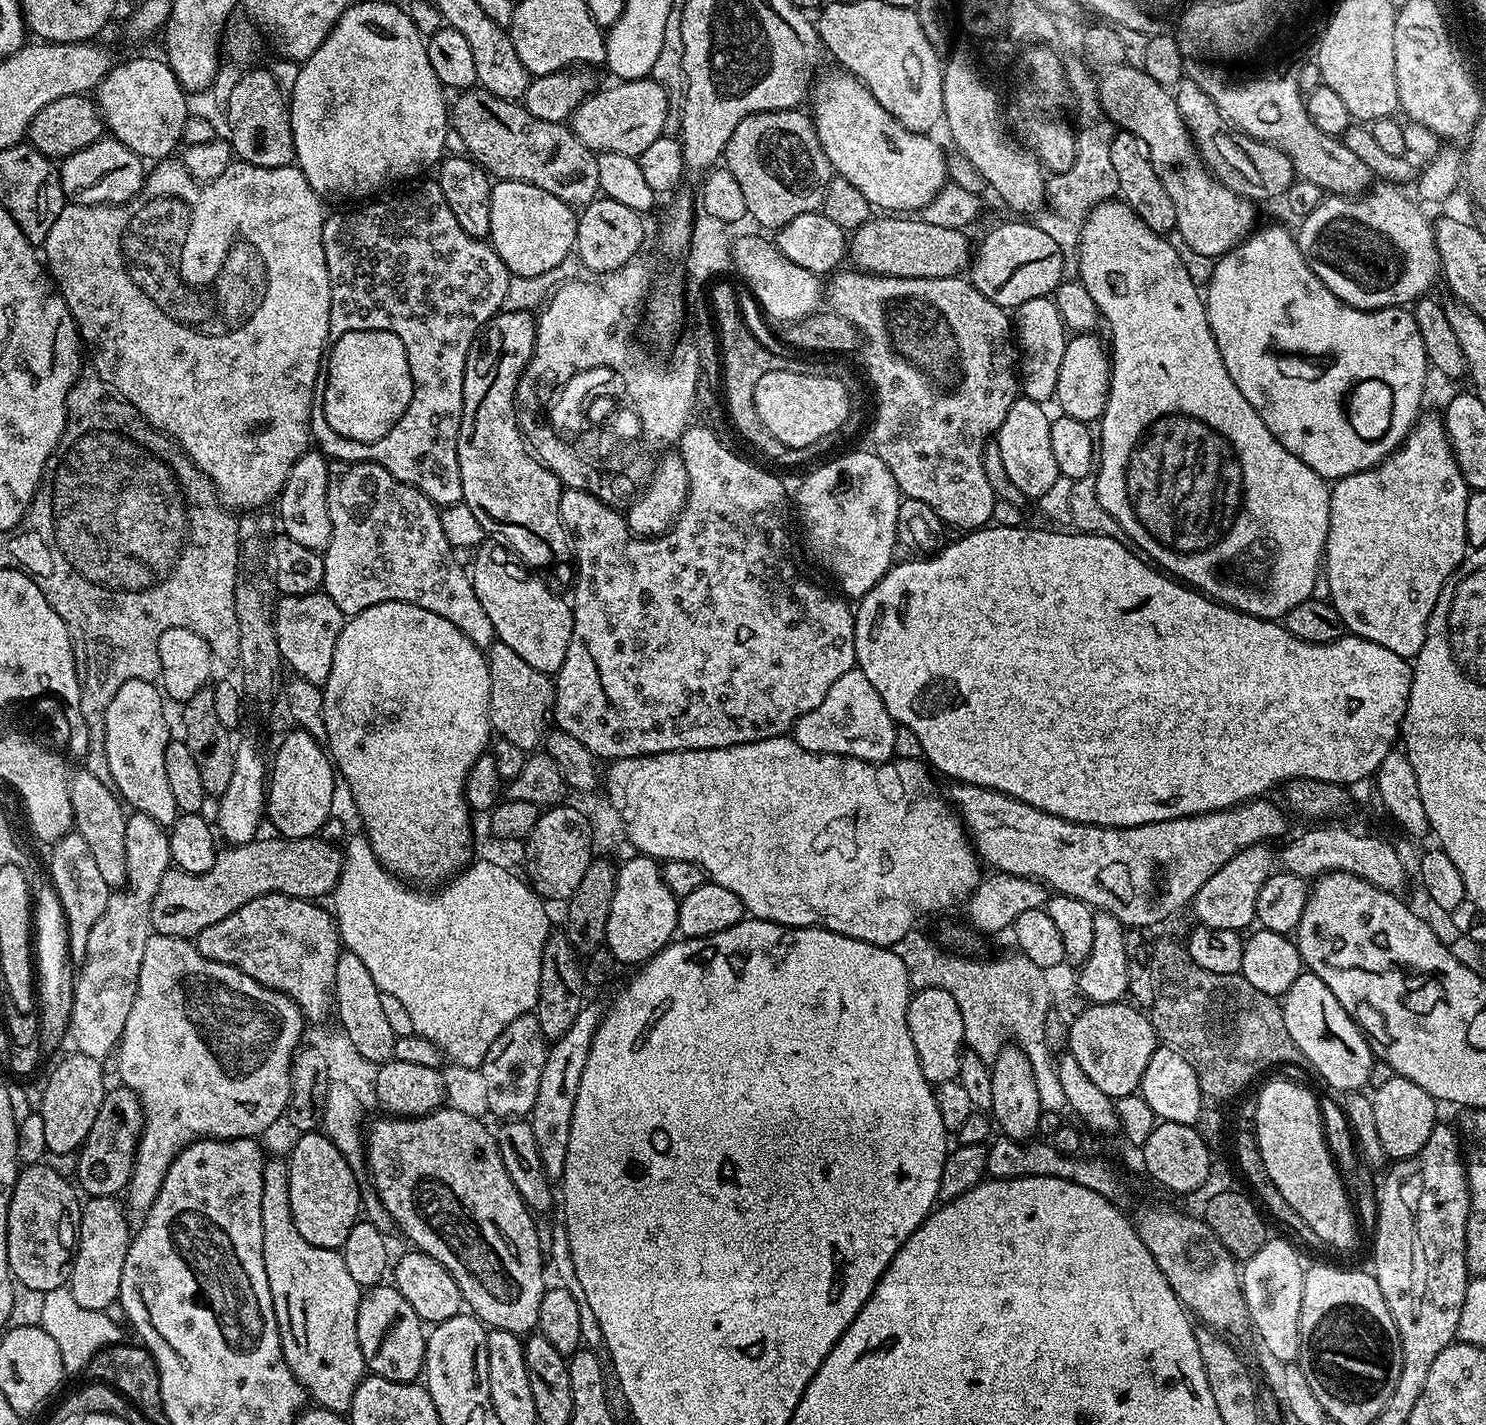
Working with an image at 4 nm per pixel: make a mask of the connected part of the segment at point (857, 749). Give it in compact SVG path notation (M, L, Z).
M854 667L842 674L842 678L838 678L838 682L830 686L830 690L826 690L826 698L822 698L822 703L817 708L798 717L792 725L790 735L798 742L798 746L802 746L802 750L882 764L893 759L897 727L882 698L878 698L878 690L870 686L866 674Z

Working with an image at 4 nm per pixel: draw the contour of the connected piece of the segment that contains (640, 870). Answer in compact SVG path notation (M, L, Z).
M632 854L624 865L622 863L619 865L616 873L614 902L610 902L610 918L606 922L606 934L604 935L604 944L612 952L617 965L639 966L654 954L658 954L666 945L671 944L677 935L676 923L680 901L670 890L670 886L666 886L660 870L661 865L652 857L639 854Z

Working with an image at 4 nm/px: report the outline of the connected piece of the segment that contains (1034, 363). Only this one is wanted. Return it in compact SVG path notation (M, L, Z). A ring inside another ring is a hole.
M1046 296L1034 298L1015 308L1014 340L1018 345L1018 384L1023 395L1037 402L1051 401L1056 395L1058 370L1062 370L1062 354L1069 342L1055 299Z

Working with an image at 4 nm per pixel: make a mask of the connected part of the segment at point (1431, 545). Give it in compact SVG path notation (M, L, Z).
M1427 416L1416 421L1416 427L1404 439L1403 444L1380 464L1375 464L1373 468L1367 468L1358 474L1350 474L1331 485L1330 526L1322 557L1322 572L1323 575L1328 575L1329 594L1327 593L1327 595L1330 597L1330 603L1338 610L1345 629L1351 635L1361 636L1370 642L1378 642L1378 646L1386 646L1386 650L1394 650L1394 654L1405 658L1414 658L1422 650L1422 642L1426 642L1426 626L1430 614L1438 602L1438 594L1442 594L1442 586L1460 567L1460 563L1464 561L1465 555L1469 551L1466 538L1466 498L1470 489L1468 483L1462 478L1462 470L1458 470L1458 462L1452 453L1443 419L1436 417L1435 420L1434 417Z

